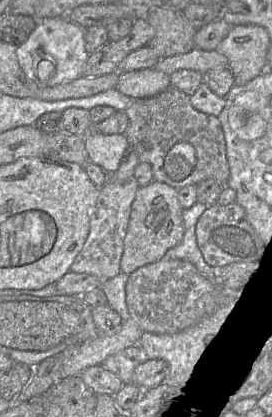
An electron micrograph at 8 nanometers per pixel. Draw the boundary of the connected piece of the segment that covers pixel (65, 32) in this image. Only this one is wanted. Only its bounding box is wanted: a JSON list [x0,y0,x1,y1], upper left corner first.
[16,17,90,87]

